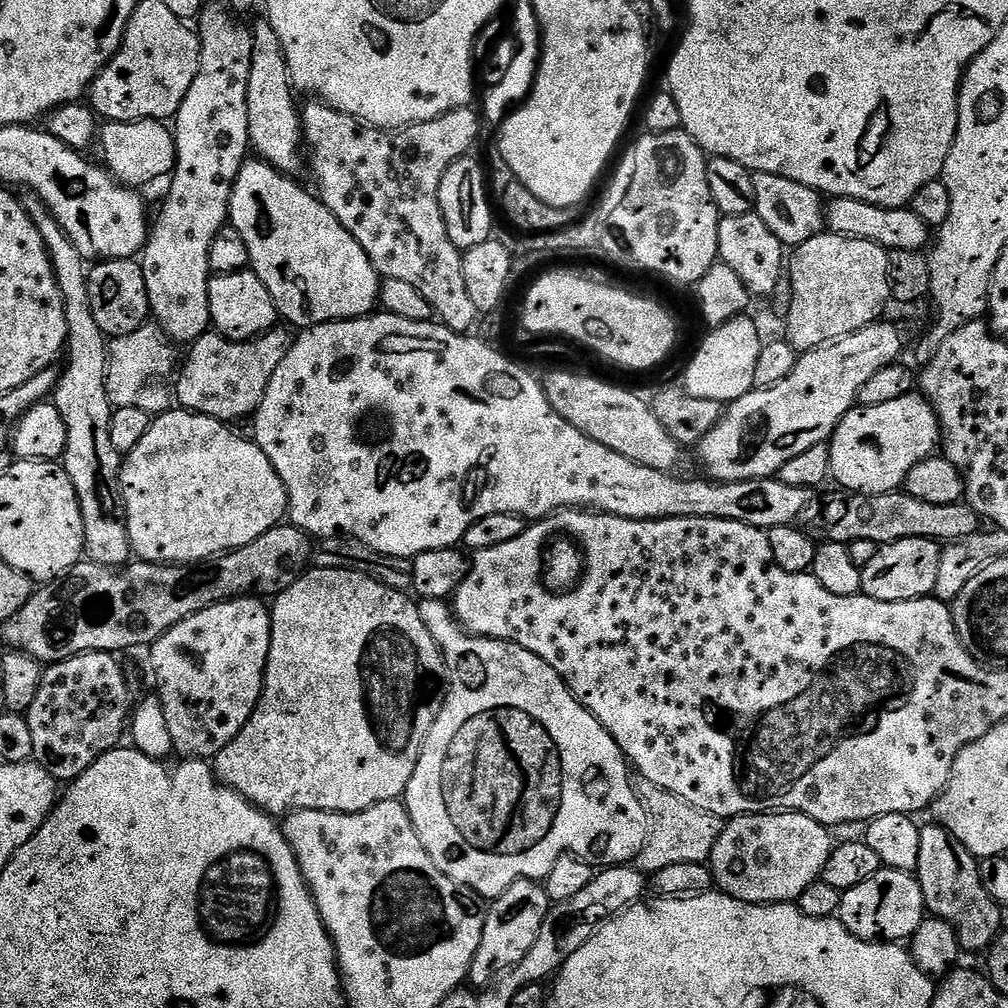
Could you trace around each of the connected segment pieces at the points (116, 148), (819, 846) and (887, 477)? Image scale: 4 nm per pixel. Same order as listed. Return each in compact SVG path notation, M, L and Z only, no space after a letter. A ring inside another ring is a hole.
M135 120L121 124L108 122L105 125L105 128L103 125L98 132L98 149L100 148L101 154L104 155L102 164L121 184L140 190L143 189L143 184L148 184L159 176L167 177L176 167L176 137L167 123L158 120Z
M754 812L750 816L731 817L721 827L718 842L714 842L714 850L707 860L712 869L715 887L727 896L741 900L747 904L787 904L799 901L802 890L806 890L820 879L826 866L826 858L830 858L834 847L834 839L827 827L819 824L801 812Z
M923 395L894 398L894 402L882 402L882 406L854 407L844 415L842 422L833 430L830 437L828 453L832 463L831 479L837 480L845 488L845 493L861 496L877 496L903 489L910 470L914 470L918 462L933 455L941 440L942 433L936 411Z

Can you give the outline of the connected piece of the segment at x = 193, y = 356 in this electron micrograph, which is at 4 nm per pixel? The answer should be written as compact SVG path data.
M273 326L253 340L228 340L215 330L199 336L187 349L188 357L185 360L183 357L178 372L180 381L176 384L176 392L174 388L174 396L180 399L179 407L225 422L251 417L260 407L270 378L274 378L274 370L278 370L282 358L286 358L294 339L287 327L280 327Z

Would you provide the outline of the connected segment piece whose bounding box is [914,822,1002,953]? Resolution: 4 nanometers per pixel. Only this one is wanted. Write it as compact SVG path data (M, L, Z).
M929 822L928 825L925 823L920 829L918 866L914 875L922 886L925 909L935 919L944 920L956 931L956 937L960 939L961 949L965 953L983 953L991 948L1002 931L1002 908L994 902L994 898L990 898L990 894L986 894L977 857L970 855L960 840L955 840L935 822Z

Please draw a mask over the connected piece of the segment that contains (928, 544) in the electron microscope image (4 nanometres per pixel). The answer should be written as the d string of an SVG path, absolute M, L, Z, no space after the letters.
M902 538L879 545L874 558L870 558L870 562L866 562L866 566L860 569L861 593L878 602L906 602L931 597L935 582L938 581L941 551L941 545L937 541L926 538Z

